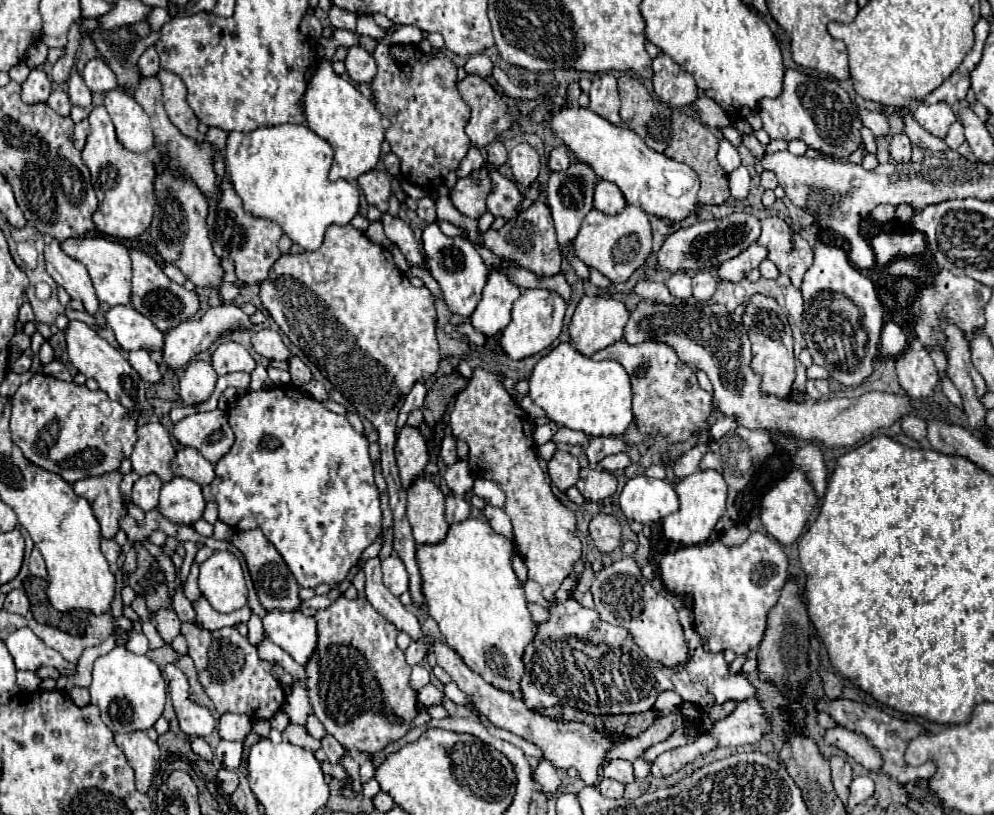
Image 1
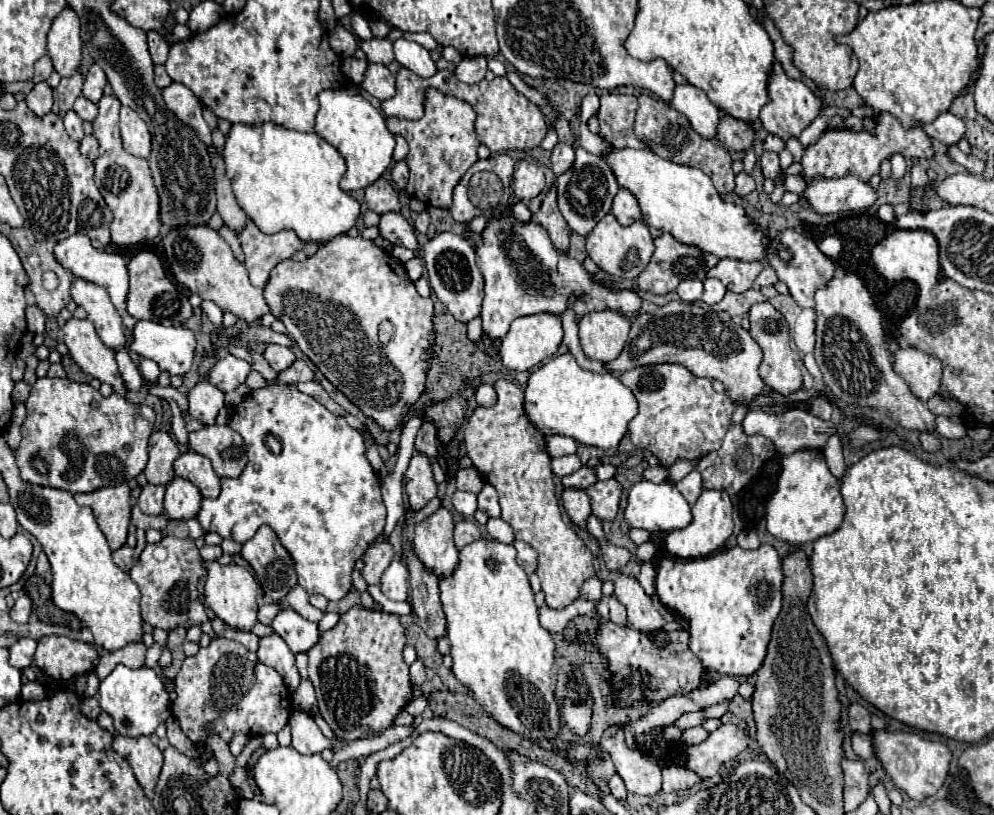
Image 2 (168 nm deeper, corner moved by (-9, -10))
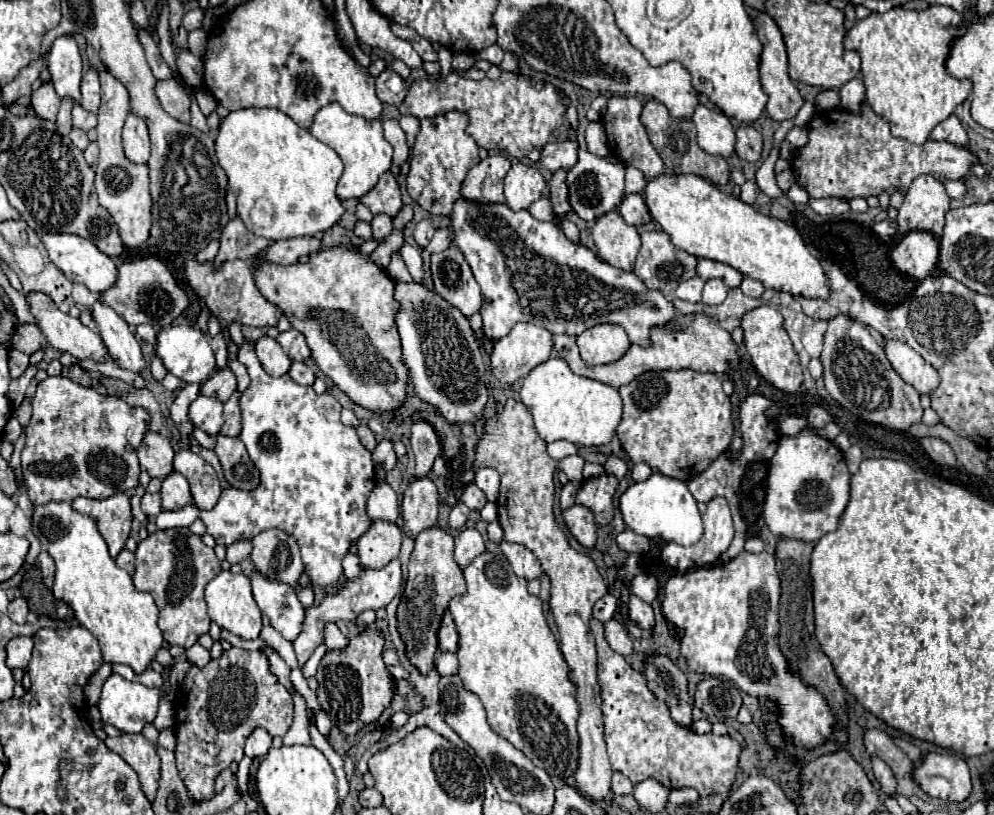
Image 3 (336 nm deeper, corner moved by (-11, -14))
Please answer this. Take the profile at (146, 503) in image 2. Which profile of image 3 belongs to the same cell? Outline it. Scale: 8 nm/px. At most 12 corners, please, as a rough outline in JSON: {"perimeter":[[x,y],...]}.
{"perimeter":[[145,493],[141,509],[147,517],[157,517],[161,513],[159,493]]}

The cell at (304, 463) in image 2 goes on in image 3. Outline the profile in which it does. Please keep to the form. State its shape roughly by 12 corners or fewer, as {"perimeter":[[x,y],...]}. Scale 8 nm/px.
{"perimeter":[[243,339],[259,489],[161,511],[227,547],[279,527],[335,587],[371,523],[371,453],[341,403],[267,375]]}

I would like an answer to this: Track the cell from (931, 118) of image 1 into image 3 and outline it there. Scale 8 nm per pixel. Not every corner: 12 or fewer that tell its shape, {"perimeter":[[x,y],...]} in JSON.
{"perimeter":[[957,115],[941,121],[931,139],[965,147],[969,137]]}

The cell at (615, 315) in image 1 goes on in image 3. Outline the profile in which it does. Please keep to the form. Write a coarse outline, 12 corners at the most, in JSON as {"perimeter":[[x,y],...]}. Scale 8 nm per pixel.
{"perimeter":[[595,325],[577,337],[589,365],[615,363],[631,347],[619,325]]}

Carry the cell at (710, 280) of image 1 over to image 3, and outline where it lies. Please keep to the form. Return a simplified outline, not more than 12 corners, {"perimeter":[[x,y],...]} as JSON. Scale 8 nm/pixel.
{"perimeter":[[709,279],[703,289],[703,303],[719,305],[727,291],[721,279]]}

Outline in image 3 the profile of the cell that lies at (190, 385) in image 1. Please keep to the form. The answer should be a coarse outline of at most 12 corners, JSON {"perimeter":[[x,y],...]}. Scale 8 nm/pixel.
{"perimeter":[[199,395],[189,409],[195,427],[217,435],[223,425],[223,403]]}

